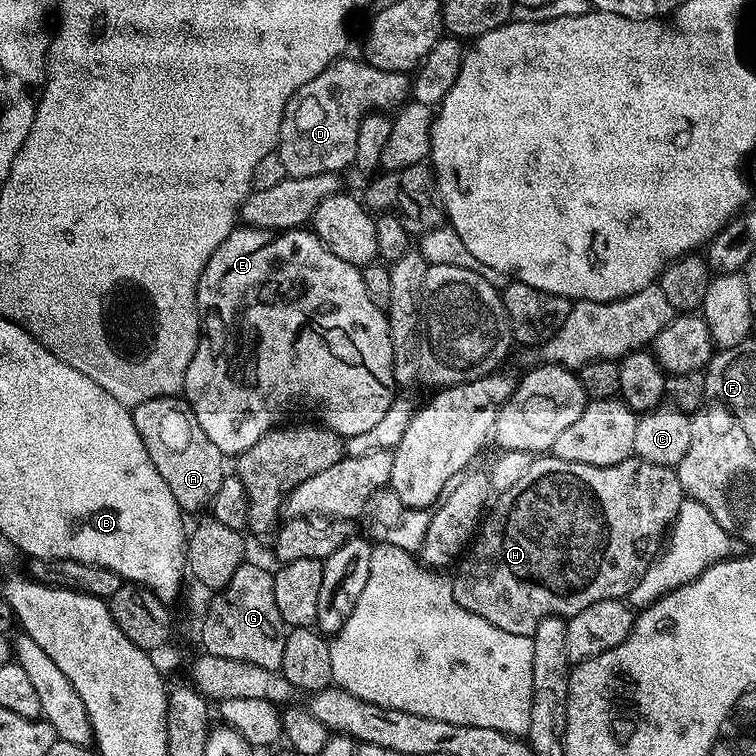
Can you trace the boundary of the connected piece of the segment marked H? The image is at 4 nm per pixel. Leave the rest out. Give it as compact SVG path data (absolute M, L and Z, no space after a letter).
M551 454L537 455L532 461L530 470L526 470L526 474L522 474L522 478L518 478L518 482L514 482L514 486L510 486L510 490L499 493L497 500L500 501L497 504L495 501L491 505L490 511L483 517L466 555L459 561L461 564L460 569L456 572L456 577L454 575L451 577L450 583L454 598L458 602L458 606L486 618L486 622L498 626L498 630L506 630L510 634L531 636L532 631L538 626L538 622L542 622L547 616L567 618L578 614L578 610L586 610L586 606L594 606L594 602L627 597L628 591L641 580L653 560L660 555L662 545L666 540L666 533L676 523L676 515L685 498L684 488L680 485L675 468L646 462L635 454L628 460L618 462L618 466L582 466L578 462L562 462L562 458Z

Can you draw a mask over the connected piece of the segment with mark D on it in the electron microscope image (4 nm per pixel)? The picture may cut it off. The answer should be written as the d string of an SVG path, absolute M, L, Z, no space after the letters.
M341 58L326 70L322 70L322 74L318 74L318 78L303 84L290 98L282 118L278 145L282 166L286 166L289 176L310 178L314 174L326 174L327 172L340 174L343 173L343 168L351 169L356 163L358 126L363 116L391 113L409 99L410 80L405 73L378 70L360 58L348 59Z

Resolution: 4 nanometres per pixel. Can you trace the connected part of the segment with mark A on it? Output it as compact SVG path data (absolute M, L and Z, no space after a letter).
M180 396L150 398L150 402L142 402L131 409L131 414L146 446L146 454L150 454L150 462L158 466L158 474L162 474L166 486L170 486L170 494L174 494L174 502L178 502L181 512L191 514L203 508L205 511L214 494L218 494L218 486L222 486L226 457L214 442L210 442L206 430L198 426L198 418L187 400Z

